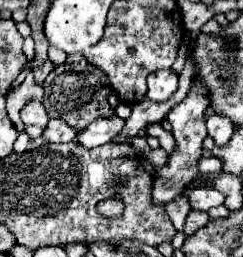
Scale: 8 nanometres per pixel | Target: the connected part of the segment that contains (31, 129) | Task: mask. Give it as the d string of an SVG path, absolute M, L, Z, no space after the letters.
M29 100L21 108L21 120L25 124L25 132L31 138L39 138L47 126L47 122L49 122L49 116L47 116L47 112L39 100Z

